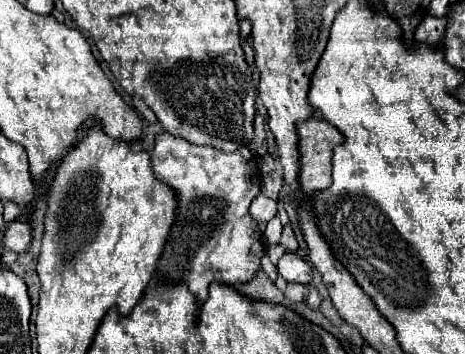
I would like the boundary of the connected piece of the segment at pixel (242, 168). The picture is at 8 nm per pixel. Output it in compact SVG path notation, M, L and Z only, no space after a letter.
M161 133L155 137L155 151L151 157L153 157L153 171L159 177L159 181L173 187L179 195L177 221L173 225L165 251L159 259L155 279L187 281L189 291L195 293L197 297L197 303L205 301L207 287L211 281L221 281L227 285L249 281L261 267L261 255L263 255L257 223L253 223L253 219L249 217L249 205L261 193L257 156L246 145L241 145L233 153L225 153L221 149L207 145L191 145L181 137L173 137L171 133Z

